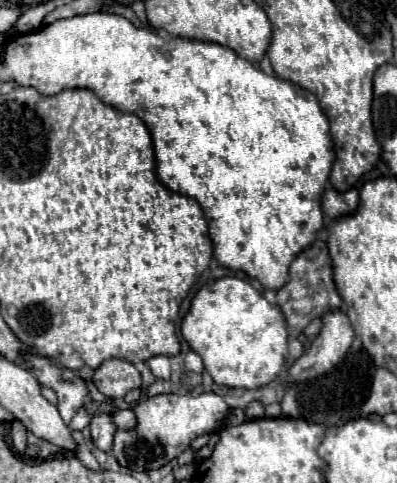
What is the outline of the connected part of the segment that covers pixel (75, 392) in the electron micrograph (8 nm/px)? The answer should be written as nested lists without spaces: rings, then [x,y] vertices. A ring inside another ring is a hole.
[[[25,355],[25,367],[33,371],[33,375],[37,377],[37,381],[41,385],[49,385],[57,397],[57,409],[63,417],[65,423],[71,421],[71,417],[75,415],[75,411],[79,407],[83,407],[85,399],[87,399],[87,387],[83,383],[83,379],[77,377],[75,371],[69,371],[65,367],[59,367],[55,363],[51,363],[45,357],[39,355]]]

